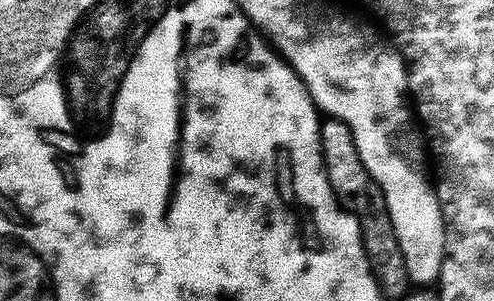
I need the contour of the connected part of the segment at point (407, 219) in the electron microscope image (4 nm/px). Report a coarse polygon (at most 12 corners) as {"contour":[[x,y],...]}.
{"contour":[[327,16],[280,50],[352,128],[411,283],[444,220],[393,45]]}

